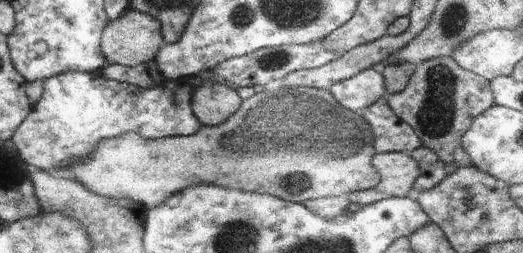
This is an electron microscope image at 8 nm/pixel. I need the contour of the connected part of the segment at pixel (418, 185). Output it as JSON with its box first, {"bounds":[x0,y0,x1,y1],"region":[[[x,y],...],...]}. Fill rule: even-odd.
{"bounds":[409,146,450,193],"region":[[[421,146],[409,153],[411,158],[417,160],[419,164],[419,176],[413,183],[413,193],[423,192],[423,190],[431,190],[435,188],[441,180],[447,178],[450,169],[445,168],[445,163],[441,162],[439,156],[435,156],[435,152],[431,148]]]}

